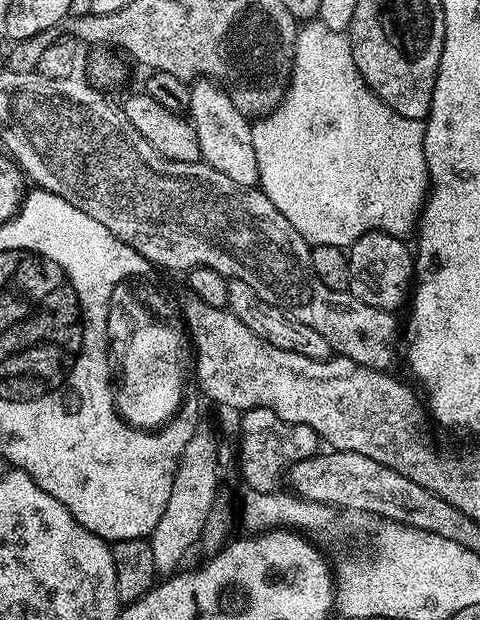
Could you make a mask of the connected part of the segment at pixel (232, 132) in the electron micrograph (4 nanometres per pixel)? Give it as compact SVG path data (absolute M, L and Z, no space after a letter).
M202 77L189 84L190 110L188 119L194 124L196 141L200 145L201 162L215 167L236 185L253 188L258 183L256 149L252 149L251 120L232 105L232 97L217 83Z

